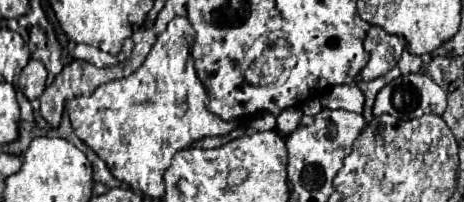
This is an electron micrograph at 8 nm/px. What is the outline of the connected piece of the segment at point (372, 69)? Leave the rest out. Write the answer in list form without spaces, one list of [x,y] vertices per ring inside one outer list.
[[[378,26],[370,28],[364,44],[366,44],[364,48],[370,54],[368,64],[360,72],[360,76],[364,80],[372,80],[372,78],[384,76],[388,70],[392,70],[396,66],[396,62],[400,60],[400,54],[402,54],[402,50],[406,46],[402,38],[390,36]]]

